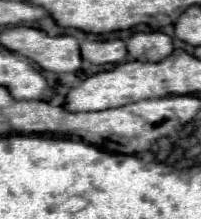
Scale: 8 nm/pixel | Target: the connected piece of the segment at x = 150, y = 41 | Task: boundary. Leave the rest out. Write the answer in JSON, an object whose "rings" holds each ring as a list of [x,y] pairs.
{"rings":[[[159,31],[135,33],[127,41],[127,53],[135,61],[157,63],[161,59],[167,59],[173,53],[173,45],[171,45],[171,39]]]}

